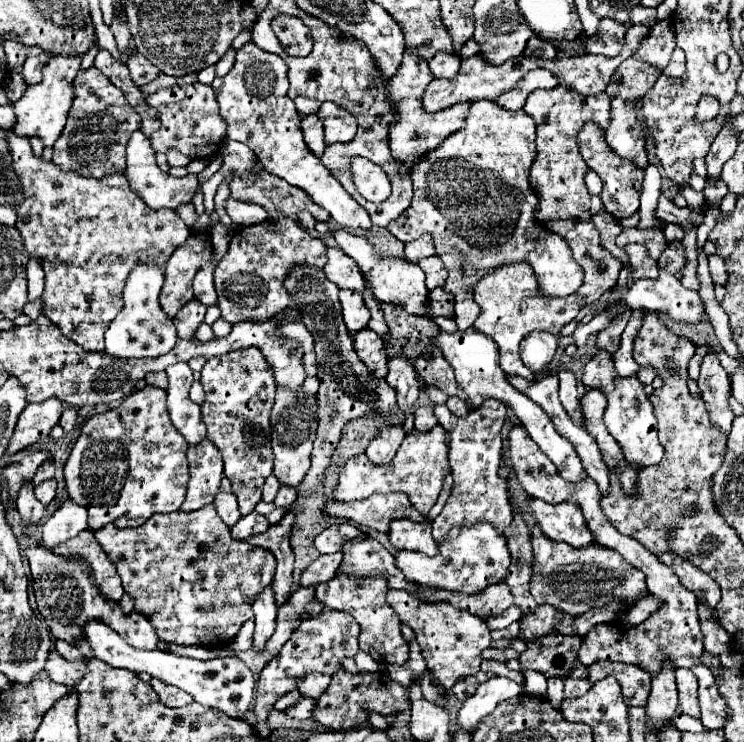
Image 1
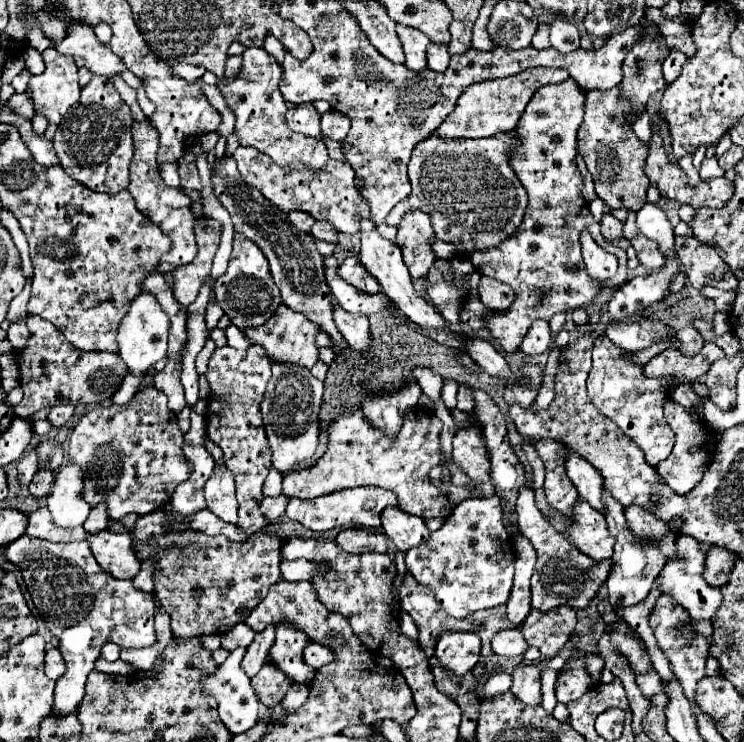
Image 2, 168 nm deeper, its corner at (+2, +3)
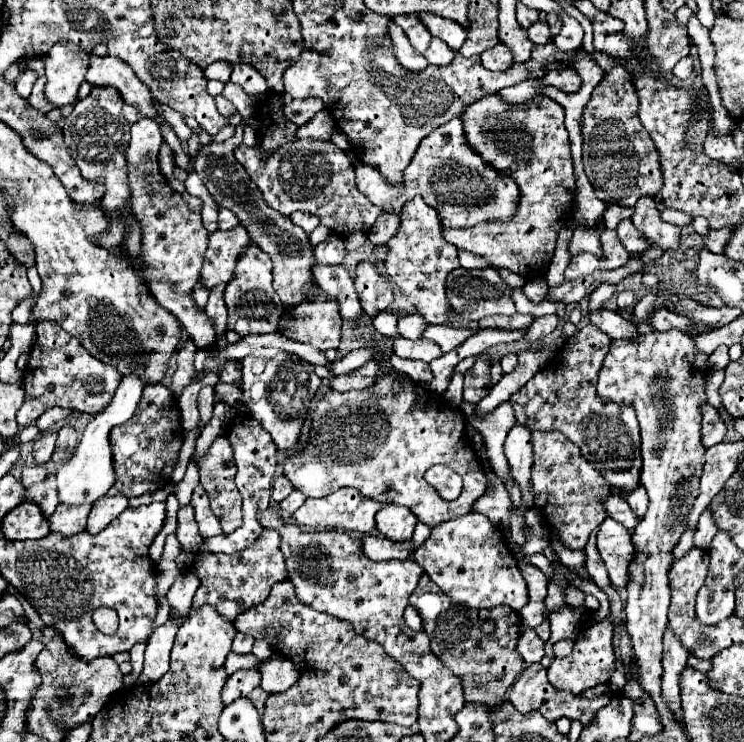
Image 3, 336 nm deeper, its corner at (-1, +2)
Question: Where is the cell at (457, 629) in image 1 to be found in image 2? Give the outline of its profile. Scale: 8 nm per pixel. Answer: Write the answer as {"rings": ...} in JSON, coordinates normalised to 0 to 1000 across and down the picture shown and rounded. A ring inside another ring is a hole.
{"rings":[[[599,852],[586,868],[586,884],[594,900],[621,911],[640,898],[645,884],[645,863],[640,854],[632,852]]]}

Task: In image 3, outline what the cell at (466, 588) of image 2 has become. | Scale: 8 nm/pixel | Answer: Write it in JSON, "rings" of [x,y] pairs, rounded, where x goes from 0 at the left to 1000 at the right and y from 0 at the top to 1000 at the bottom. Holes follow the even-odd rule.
{"rings":[[[633,689],[625,697],[582,710],[577,726],[558,740],[555,753],[601,805],[628,821],[663,821],[668,815],[684,815],[695,823],[711,807],[708,788],[695,764],[692,748],[681,737],[679,721],[657,702],[657,697],[649,697],[649,691]]]}

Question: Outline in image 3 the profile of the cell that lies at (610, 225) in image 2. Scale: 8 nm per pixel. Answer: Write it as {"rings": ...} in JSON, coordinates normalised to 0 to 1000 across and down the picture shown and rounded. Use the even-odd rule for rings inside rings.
{"rings":[[[845,295],[835,298],[835,303],[829,303],[829,319],[835,325],[835,330],[848,341],[848,344],[856,344],[862,338],[867,338],[872,330],[870,325],[864,322],[864,317],[851,306],[851,301]]]}

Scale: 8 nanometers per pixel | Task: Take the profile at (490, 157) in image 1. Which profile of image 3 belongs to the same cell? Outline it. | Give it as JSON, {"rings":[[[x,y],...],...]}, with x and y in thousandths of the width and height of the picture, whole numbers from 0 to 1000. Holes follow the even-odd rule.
{"rings":[[[609,160],[593,168],[590,174],[577,179],[571,190],[566,190],[555,217],[544,228],[544,255],[536,263],[526,249],[512,244],[512,236],[496,222],[480,220],[477,236],[483,257],[515,284],[536,290],[542,274],[547,274],[558,263],[566,263],[574,276],[582,276],[582,282],[587,282],[593,303],[603,303],[603,309],[628,309],[652,298],[684,298],[684,292],[695,287],[695,276],[700,271],[700,260],[690,239],[649,217],[649,212],[641,209],[638,201],[630,201],[620,160]]]}

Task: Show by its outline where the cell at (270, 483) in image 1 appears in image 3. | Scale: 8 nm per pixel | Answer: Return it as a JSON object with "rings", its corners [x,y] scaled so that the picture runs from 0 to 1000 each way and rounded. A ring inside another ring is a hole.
{"rings":[[[372,643],[367,651],[367,675],[380,675],[394,662],[394,654],[383,643]]]}

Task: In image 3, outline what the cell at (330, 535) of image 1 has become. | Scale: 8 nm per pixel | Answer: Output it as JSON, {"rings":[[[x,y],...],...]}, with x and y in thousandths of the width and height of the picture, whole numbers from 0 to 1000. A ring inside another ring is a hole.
{"rings":[[[488,721],[485,724],[485,743],[499,753],[499,756],[523,756],[523,753],[547,753],[555,743],[552,729],[547,732],[531,732],[517,724],[504,724],[504,721]]]}

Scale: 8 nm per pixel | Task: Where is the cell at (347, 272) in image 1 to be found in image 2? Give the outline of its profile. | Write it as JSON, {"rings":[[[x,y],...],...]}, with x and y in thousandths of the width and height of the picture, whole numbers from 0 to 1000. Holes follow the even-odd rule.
{"rings":[[[470,345],[460,353],[460,358],[454,361],[454,369],[468,380],[473,383],[476,388],[481,388],[484,394],[492,394],[492,396],[505,396],[511,391],[511,383],[508,377],[492,367],[492,361],[484,356],[484,350],[478,345]]]}

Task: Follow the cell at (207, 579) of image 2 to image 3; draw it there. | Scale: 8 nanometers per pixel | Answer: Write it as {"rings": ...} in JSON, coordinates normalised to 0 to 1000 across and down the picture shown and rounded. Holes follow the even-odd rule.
{"rings":[[[356,713],[351,724],[324,745],[300,748],[300,745],[262,745],[259,759],[251,764],[254,772],[265,772],[270,788],[259,805],[259,821],[270,821],[273,815],[284,815],[292,826],[313,840],[316,832],[340,815],[353,813],[362,805],[362,796],[370,786],[386,780],[386,767],[380,756],[380,745],[375,740],[378,721],[370,713]]]}

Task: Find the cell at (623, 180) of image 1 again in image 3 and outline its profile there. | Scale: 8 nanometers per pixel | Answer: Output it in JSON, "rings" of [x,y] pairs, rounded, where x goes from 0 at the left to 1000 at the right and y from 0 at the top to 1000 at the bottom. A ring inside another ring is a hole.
{"rings":[[[829,88],[797,120],[784,152],[784,222],[800,252],[800,263],[813,276],[851,279],[859,265],[878,265],[888,249],[883,201],[856,158],[859,131],[843,109],[843,96]]]}

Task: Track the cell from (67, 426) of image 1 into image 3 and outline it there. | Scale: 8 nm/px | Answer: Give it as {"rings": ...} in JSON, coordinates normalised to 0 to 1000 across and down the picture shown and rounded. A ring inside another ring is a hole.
{"rings":[[[71,549],[71,551],[63,551],[63,554],[50,565],[47,573],[52,575],[52,581],[63,581],[63,578],[69,578],[69,575],[74,575],[74,573],[82,573],[95,557],[98,557],[95,551]]]}

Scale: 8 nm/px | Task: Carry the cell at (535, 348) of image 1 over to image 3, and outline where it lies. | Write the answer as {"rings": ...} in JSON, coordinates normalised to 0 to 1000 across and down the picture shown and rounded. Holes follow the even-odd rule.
{"rings":[[[749,425],[722,427],[716,433],[716,438],[711,441],[711,449],[706,451],[706,462],[722,462],[722,460],[727,460],[733,451],[738,451],[749,441],[749,435],[751,435]]]}

